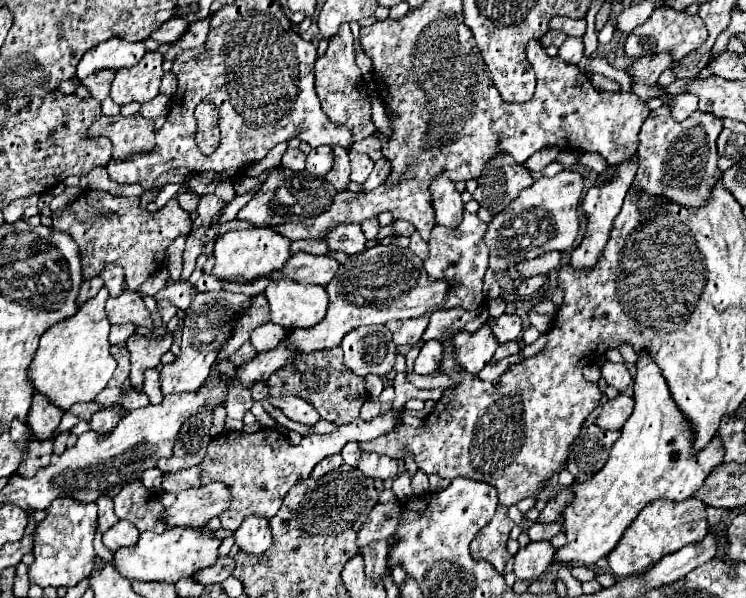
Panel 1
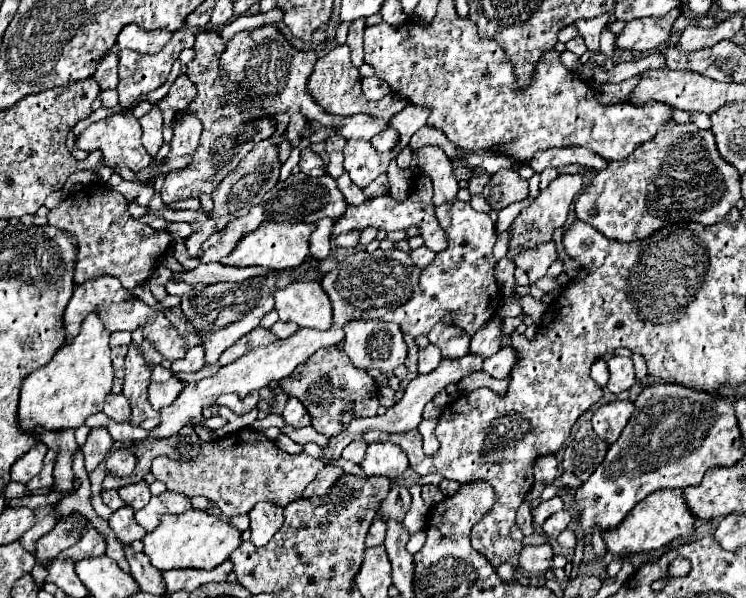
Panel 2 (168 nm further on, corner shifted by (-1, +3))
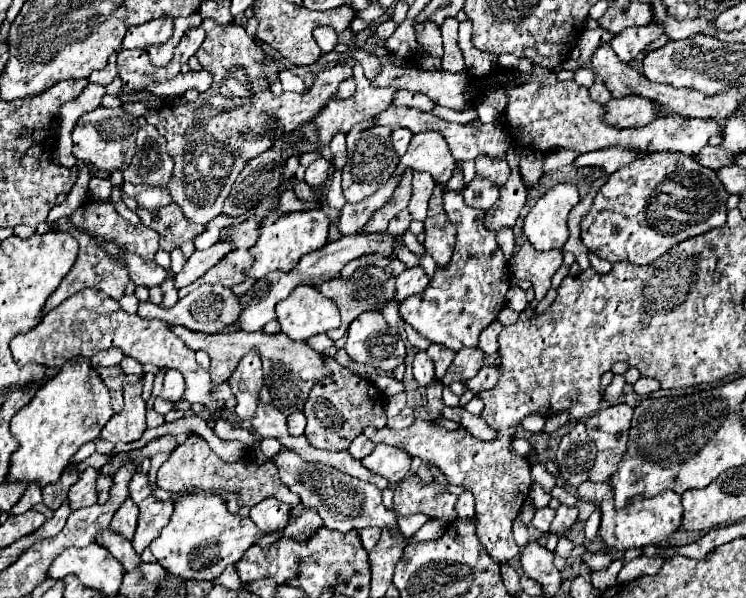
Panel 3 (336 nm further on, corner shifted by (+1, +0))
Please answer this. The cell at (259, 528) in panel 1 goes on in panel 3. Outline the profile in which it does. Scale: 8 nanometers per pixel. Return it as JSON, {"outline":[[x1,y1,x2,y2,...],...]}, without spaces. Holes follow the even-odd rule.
{"outline":[[263,499,255,507,251,507,249,517,263,533,281,533,289,521,291,507,277,499]]}

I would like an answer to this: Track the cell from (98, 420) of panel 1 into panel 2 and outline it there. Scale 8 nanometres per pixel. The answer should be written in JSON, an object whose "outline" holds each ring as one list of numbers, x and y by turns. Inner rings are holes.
{"outline":[[93,428,87,442,83,444,81,452,85,456,85,470,91,474,107,456,113,440,105,428]]}

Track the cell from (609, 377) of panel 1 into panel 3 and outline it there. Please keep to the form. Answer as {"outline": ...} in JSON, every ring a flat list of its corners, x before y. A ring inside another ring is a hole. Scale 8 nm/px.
{"outline":[[615,375,613,381,607,385,607,389,605,389,605,393,603,393,605,401,609,401,611,405,617,403,619,397,621,397,621,393,623,393,623,387,625,387,625,379,623,379,623,375]]}

